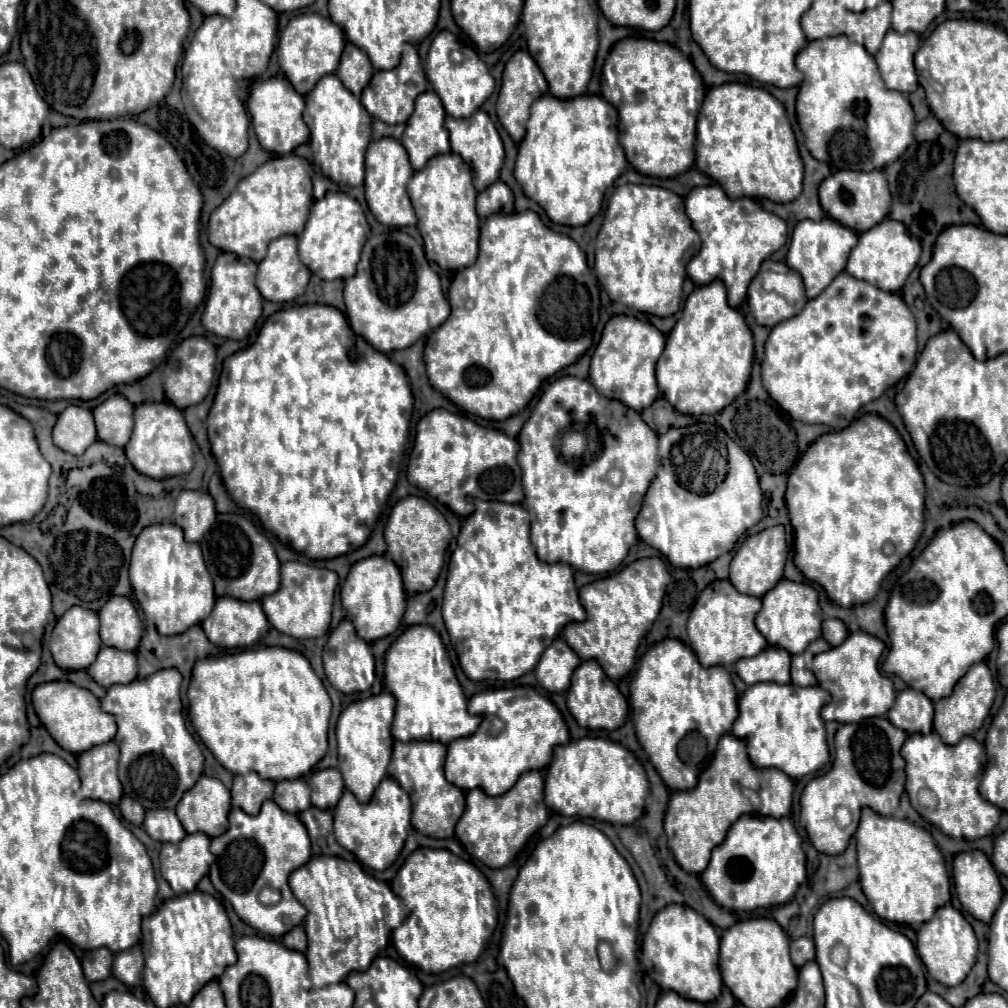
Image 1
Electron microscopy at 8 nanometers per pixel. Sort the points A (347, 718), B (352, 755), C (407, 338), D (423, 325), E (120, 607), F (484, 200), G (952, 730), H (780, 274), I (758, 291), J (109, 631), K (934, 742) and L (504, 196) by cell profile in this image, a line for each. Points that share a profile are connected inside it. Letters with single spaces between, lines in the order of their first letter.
A B
C D
E J
F L
G
H I
K

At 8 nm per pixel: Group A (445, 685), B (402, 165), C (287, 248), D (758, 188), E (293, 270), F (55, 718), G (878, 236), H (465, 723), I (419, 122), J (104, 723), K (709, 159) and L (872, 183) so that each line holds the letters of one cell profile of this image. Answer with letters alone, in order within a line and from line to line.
A H
B
C E
D K
F J
G
I
L

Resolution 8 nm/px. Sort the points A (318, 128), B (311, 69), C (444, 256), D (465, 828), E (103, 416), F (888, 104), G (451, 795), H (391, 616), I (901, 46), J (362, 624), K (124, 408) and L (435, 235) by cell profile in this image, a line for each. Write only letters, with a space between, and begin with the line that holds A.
A
B
C L
D
E K
F
G
H J
I

